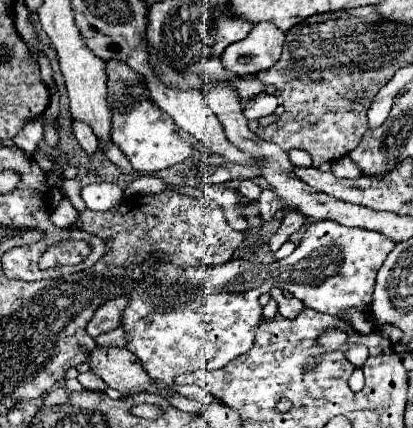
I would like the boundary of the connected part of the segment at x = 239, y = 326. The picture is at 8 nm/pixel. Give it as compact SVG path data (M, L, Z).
M318 220L306 228L300 244L288 258L272 264L260 264L232 256L230 262L222 266L198 266L180 270L180 266L172 266L172 262L156 262L156 274L152 274L152 278L144 278L144 282L138 282L134 286L132 296L128 298L128 306L122 312L120 328L128 330L126 348L138 356L150 378L172 386L178 374L196 370L218 370L240 354L246 354L252 348L256 328L262 322L262 306L258 298L272 288L296 292L296 298L302 300L304 306L348 322L350 310L370 310L376 272L380 270L384 258L392 252L394 246L396 244L384 238L380 232L346 228L332 220Z

